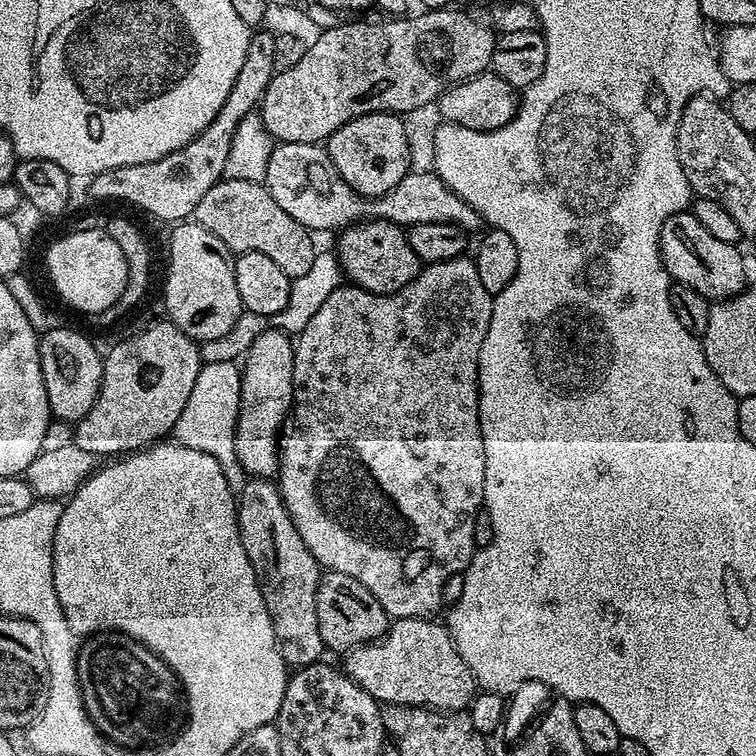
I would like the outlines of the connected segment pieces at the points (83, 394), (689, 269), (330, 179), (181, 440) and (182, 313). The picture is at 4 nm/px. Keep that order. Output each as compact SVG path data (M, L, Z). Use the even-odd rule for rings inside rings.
M53 326L39 337L40 342L40 366L42 368L42 382L46 388L46 398L48 399L48 410L53 417L60 420L75 422L90 414L90 406L100 393L100 384L104 380L104 361L102 352L99 352L86 337L80 332L75 332L72 328L59 328Z
M691 210L674 214L662 226L660 257L668 275L675 283L690 286L690 290L702 294L709 302L727 300L744 291L744 260L740 250L737 245L714 238L714 234L706 231L702 222L694 218Z
M286 142L277 143L270 154L269 162L266 167L266 174L263 185L268 189L270 198L294 218L302 227L307 228L313 234L319 232L339 233L341 230L349 228L351 224L358 224L361 220L385 220L391 224L401 226L411 226L421 224L422 222L446 222L447 224L456 224L465 230L481 227L482 221L480 215L472 209L442 178L436 175L435 171L416 172L409 170L398 182L398 186L393 186L391 190L386 190L386 194L381 196L361 196L360 193L353 190L352 187L338 174L334 162L328 159L325 149L320 144L307 144L306 142Z
M234 360L201 363L198 379L171 431L175 443L190 446L190 450L202 450L202 454L210 454L210 458L214 458L214 462L222 466L222 475L234 494L239 493L246 479L245 470L238 462L236 449L236 423L242 394L241 371L241 365Z
M180 222L175 225L168 240L168 277L164 280L164 308L167 319L178 326L190 339L197 342L222 338L238 322L242 305L238 294L238 282L234 278L236 261L233 252L210 230L195 222Z

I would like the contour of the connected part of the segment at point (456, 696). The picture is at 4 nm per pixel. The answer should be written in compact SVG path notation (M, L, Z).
M432 618L397 619L380 639L363 644L360 648L353 648L347 653L343 657L343 672L381 705L407 704L442 712L464 712L475 698L478 685L466 662L462 662L462 654L458 654L447 627L443 623L435 624L434 621Z

